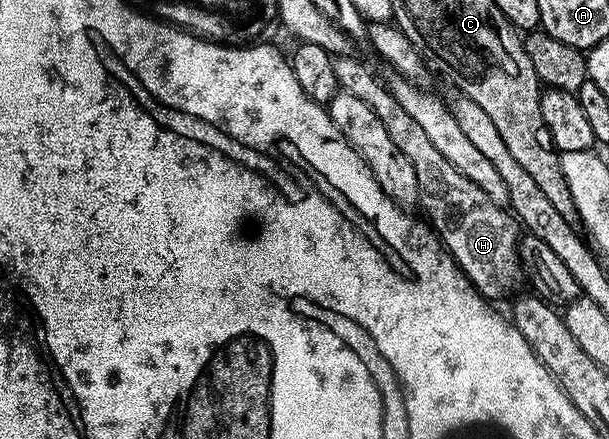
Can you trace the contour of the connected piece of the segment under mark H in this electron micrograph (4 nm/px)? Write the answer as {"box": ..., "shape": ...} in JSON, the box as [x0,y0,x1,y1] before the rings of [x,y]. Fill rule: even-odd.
{"box":[334,54,523,302],"shape":[[[341,54],[334,59],[337,83],[344,91],[355,94],[355,98],[363,98],[363,102],[367,102],[367,106],[379,114],[379,122],[387,126],[387,134],[391,134],[395,146],[399,146],[399,150],[407,154],[411,166],[415,166],[420,207],[425,207],[429,215],[428,223],[441,237],[441,243],[453,261],[486,300],[498,302],[504,296],[512,297],[523,281],[519,224],[512,211],[491,202],[491,198],[487,198],[487,194],[483,194],[483,190],[479,190],[471,178],[459,174],[459,170],[455,170],[455,166],[451,166],[451,162],[447,162],[447,158],[435,150],[431,138],[427,138],[419,122],[415,122],[415,118],[411,118],[411,114],[399,106],[392,91],[377,81],[376,74],[363,61],[352,60],[351,57]]]}

